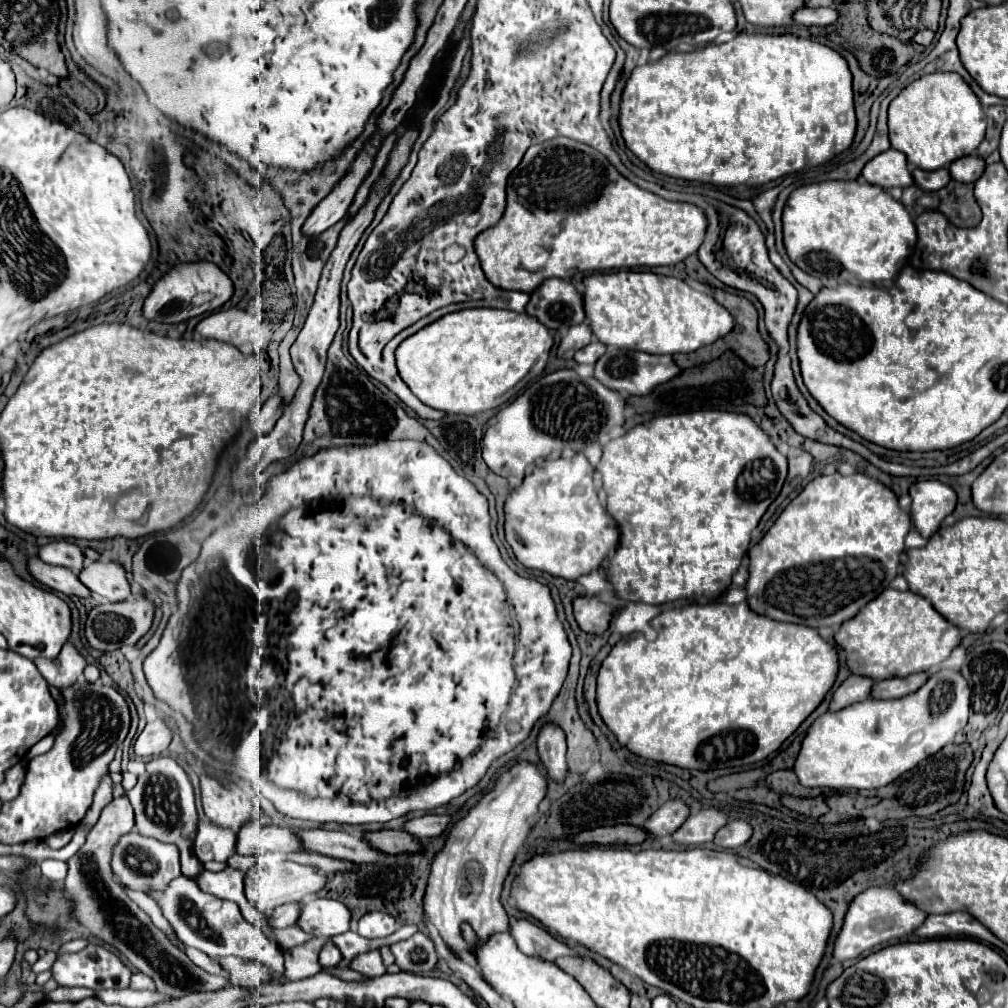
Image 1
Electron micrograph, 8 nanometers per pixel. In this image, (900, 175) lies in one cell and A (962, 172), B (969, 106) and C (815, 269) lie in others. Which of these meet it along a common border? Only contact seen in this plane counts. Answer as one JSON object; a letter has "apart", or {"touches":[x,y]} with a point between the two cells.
{"A":"apart","B":{"touches":[902,153]},"C":{"touches":[873,183]}}

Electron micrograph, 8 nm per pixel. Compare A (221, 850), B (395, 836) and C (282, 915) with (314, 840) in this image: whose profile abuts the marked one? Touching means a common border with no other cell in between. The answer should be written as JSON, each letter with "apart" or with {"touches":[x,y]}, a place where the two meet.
{"A":"apart","B":{"touches":[370,844]},"C":"apart"}

